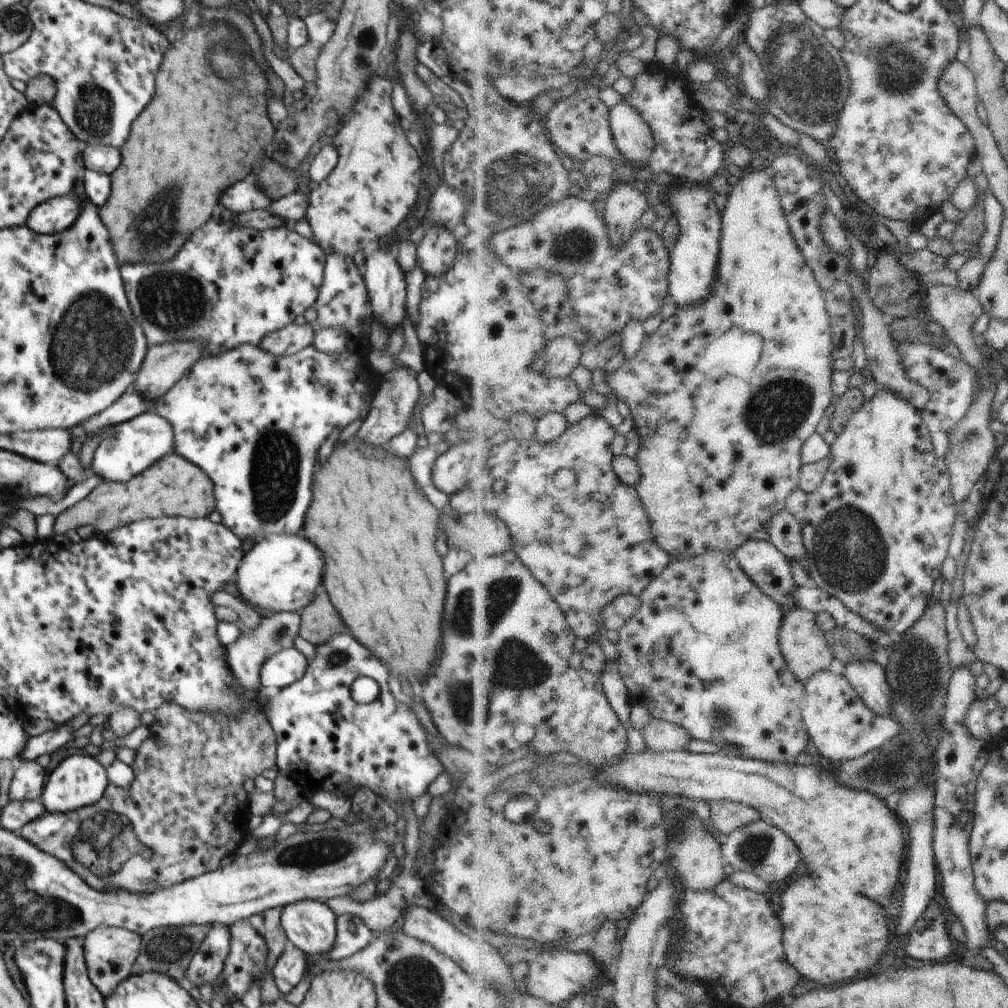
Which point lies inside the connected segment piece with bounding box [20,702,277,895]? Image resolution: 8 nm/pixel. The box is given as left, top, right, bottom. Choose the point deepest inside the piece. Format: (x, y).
(192, 810)

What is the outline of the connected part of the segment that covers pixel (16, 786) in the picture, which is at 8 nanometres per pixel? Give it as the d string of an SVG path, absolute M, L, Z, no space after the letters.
M14 758L15 773L9 786L12 801L38 801L45 787L48 772L36 761L21 761Z

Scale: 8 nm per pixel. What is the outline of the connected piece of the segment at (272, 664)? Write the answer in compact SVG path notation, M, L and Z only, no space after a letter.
M282 649L261 666L261 686L267 691L283 689L300 680L309 667L309 660L298 649Z

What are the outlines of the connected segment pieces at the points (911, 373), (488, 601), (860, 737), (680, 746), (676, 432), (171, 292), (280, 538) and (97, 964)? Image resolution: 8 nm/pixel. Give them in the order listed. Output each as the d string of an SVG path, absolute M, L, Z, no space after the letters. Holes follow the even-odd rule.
M907 340L898 343L897 349L904 357L903 365L908 376L930 393L930 398L920 410L921 419L932 435L933 453L943 459L948 452L948 431L963 417L972 402L973 392L978 388L973 368L942 352L938 346Z
M516 550L486 558L473 558L458 574L448 580L442 632L442 652L430 668L430 674L422 682L422 698L444 742L457 747L463 746L472 756L478 756L479 759L486 756L490 762L503 766L513 765L534 753L547 755L571 752L581 760L588 759L593 764L601 764L626 754L630 744L630 730L620 722L620 716L612 708L604 684L600 682L601 672L575 669L571 666L570 660L579 636L570 626L561 603L553 597L545 583L533 573ZM484 608L488 608L488 634L472 632L474 622L470 610L484 612ZM552 635L557 637L555 643L550 642ZM470 694L486 694L490 696L491 704L488 704L488 698L472 698Z
M829 670L818 673L808 682L807 694L804 714L809 734L819 749L818 753L834 762L862 758L902 732L900 721L894 717L881 718L844 674L834 674Z
M654 719L641 733L644 735L647 749L657 753L687 750L687 746L694 741L686 728L664 719Z
M750 171L744 173L744 179L742 179L733 189L731 199L729 200L726 210L723 212L723 237L721 240L721 262L719 264L719 273L717 281L713 286L714 290L705 301L697 302L693 305L685 307L678 307L676 313L662 322L657 328L653 335L645 335L642 343L641 350L632 359L628 359L625 363L617 370L612 372L606 372L607 384L616 396L616 399L622 400L632 408L632 414L636 418L636 424L640 424L640 434L644 438L644 442L640 446L640 451L637 454L636 460L641 466L642 480L637 484L638 492L641 494L641 499L644 501L645 507L649 510L650 518L653 521L654 536L658 539L663 547L674 557L681 557L682 559L692 560L696 557L705 555L710 551L718 551L720 553L726 553L734 555L738 549L741 549L748 541L752 538L752 534L756 534L758 530L766 527L768 522L772 520L777 514L784 512L789 505L789 498L801 488L801 474L802 469L805 468L804 462L804 450L805 446L809 442L810 438L816 434L816 428L820 426L822 418L826 416L826 410L832 406L834 402L834 375L836 374L835 362L836 359L833 357L833 346L834 346L834 329L832 322L832 315L828 313L826 308L826 296L825 292L820 286L820 282L816 280L816 274L812 264L808 263L808 255L803 254L802 247L798 244L797 238L793 233L793 226L790 224L789 215L786 214L785 206L782 204L781 194L778 192L777 182L775 178L766 174L766 172L754 172Z
M211 219L196 229L192 236L184 243L184 246L175 254L172 260L159 263L124 263L119 271L124 283L124 290L127 293L134 318L145 330L147 341L151 345L159 345L174 341L196 341L203 348L210 350L210 355L223 353L225 349L239 347L243 344L260 344L262 338L275 330L284 328L294 322L296 316L302 316L310 306L314 305L319 295L319 290L323 281L324 267L327 254L314 241L300 235L294 231L290 225L280 225L271 229L249 229L239 227L232 221L225 223L213 222Z
M303 530L295 534L273 534L258 541L245 553L233 581L243 600L250 602L255 609L301 615L318 594L322 584L322 566L324 558L320 550L303 535Z
M99 926L81 941L90 980L106 998L114 992L114 988L132 974L134 963L140 954L141 936L120 927Z

